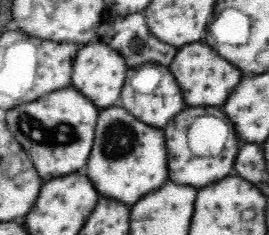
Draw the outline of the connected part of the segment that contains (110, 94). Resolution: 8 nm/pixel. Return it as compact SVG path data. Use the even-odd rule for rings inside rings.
M87 43L83 49L80 48L75 58L71 81L73 86L89 95L95 105L103 109L121 102L121 91L129 69L132 68L127 65L121 52L108 43Z

